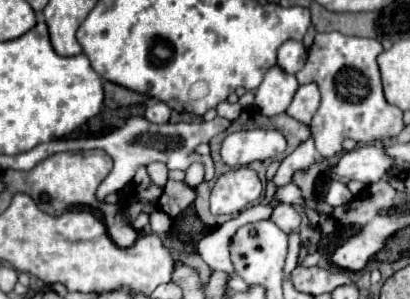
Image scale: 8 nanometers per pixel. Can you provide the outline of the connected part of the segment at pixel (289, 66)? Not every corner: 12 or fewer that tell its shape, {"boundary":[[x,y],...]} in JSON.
{"boundary":[[285,41],[277,65],[295,75],[307,61],[301,41]]}

